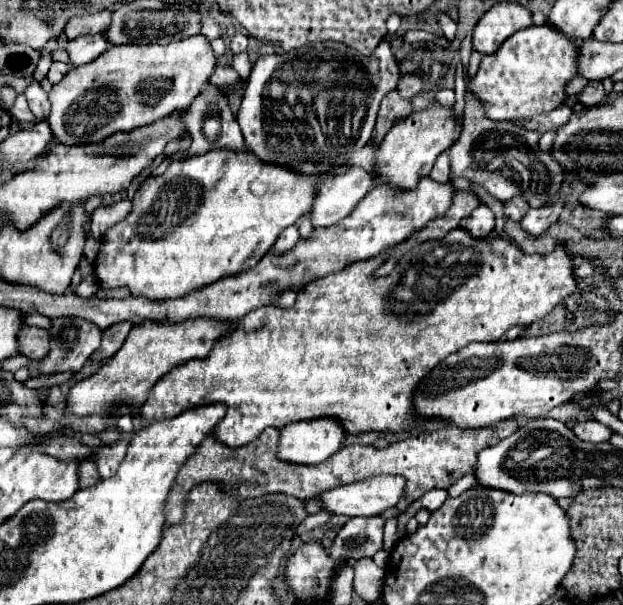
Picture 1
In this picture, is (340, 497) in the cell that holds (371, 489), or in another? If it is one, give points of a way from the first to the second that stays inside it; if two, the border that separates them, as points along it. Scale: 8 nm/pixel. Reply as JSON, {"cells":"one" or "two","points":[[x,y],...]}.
{"cells":"one","points":[[357,494]]}

